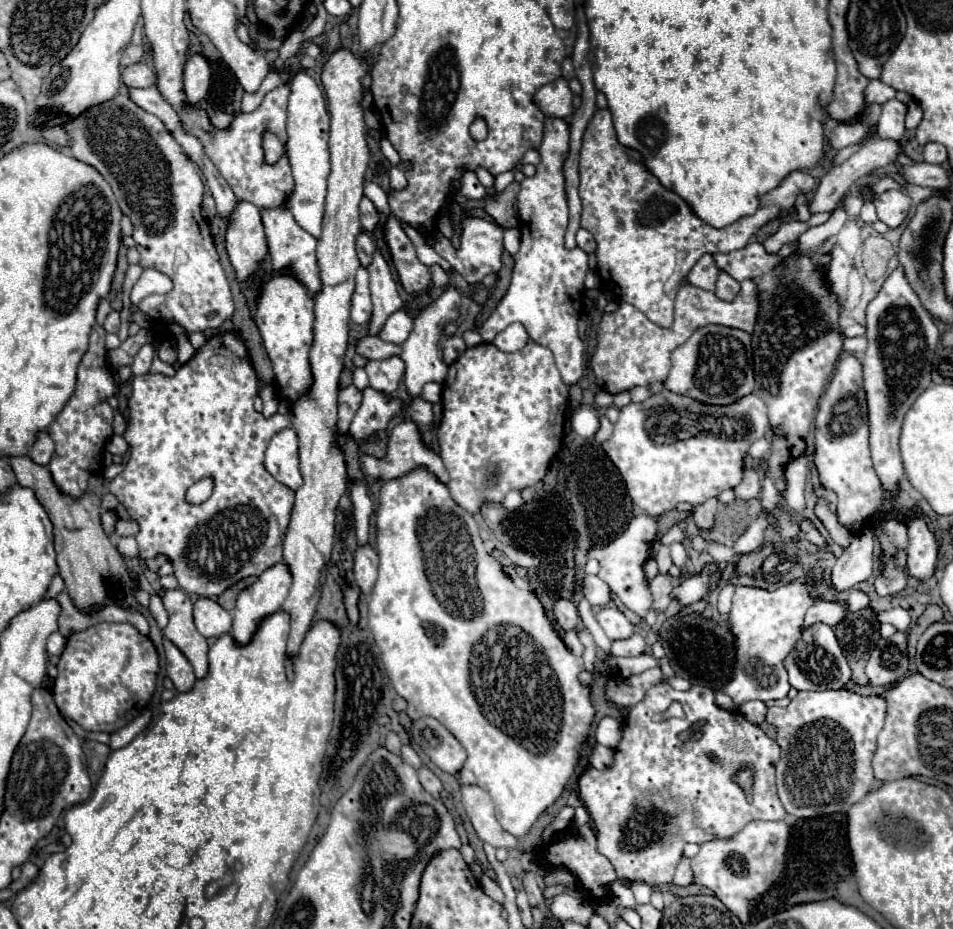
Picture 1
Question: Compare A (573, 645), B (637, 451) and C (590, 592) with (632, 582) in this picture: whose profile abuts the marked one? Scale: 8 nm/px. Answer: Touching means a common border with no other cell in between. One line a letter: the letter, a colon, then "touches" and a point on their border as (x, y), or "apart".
A: apart
B: touches (649, 514)
C: touches (604, 582)

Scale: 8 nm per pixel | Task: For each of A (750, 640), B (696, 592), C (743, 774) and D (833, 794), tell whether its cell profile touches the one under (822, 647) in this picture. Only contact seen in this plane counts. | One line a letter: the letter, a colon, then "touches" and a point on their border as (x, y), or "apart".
A: touches (786, 656)
B: apart
C: apart
D: touches (821, 690)

